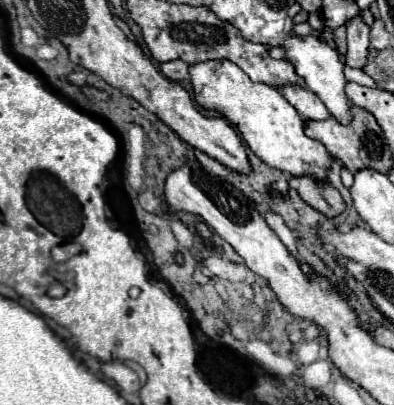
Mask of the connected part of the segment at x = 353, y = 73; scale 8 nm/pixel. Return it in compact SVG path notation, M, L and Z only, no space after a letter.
M344 67L344 77L348 79L348 81L354 81L354 83L358 83L358 85L366 85L366 87L378 87L376 85L376 81L372 79L372 77L368 77L362 69L352 69L352 67Z

